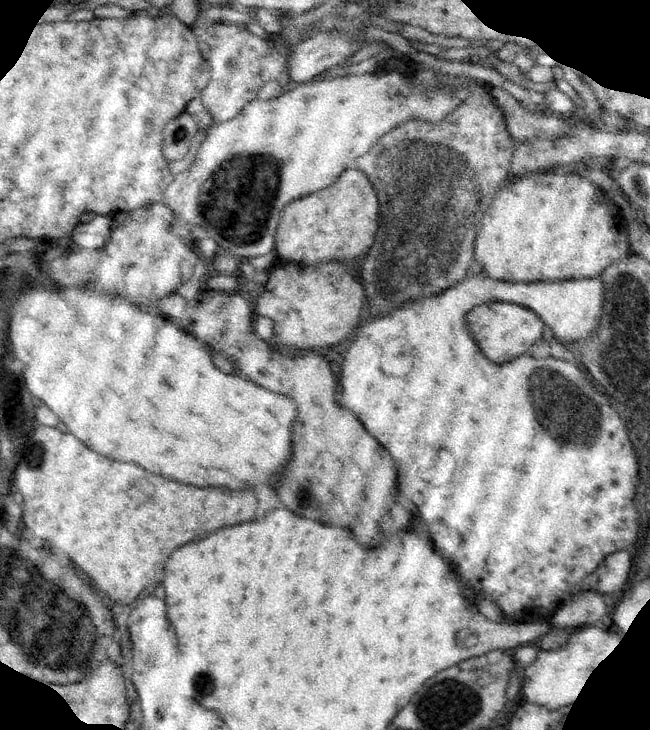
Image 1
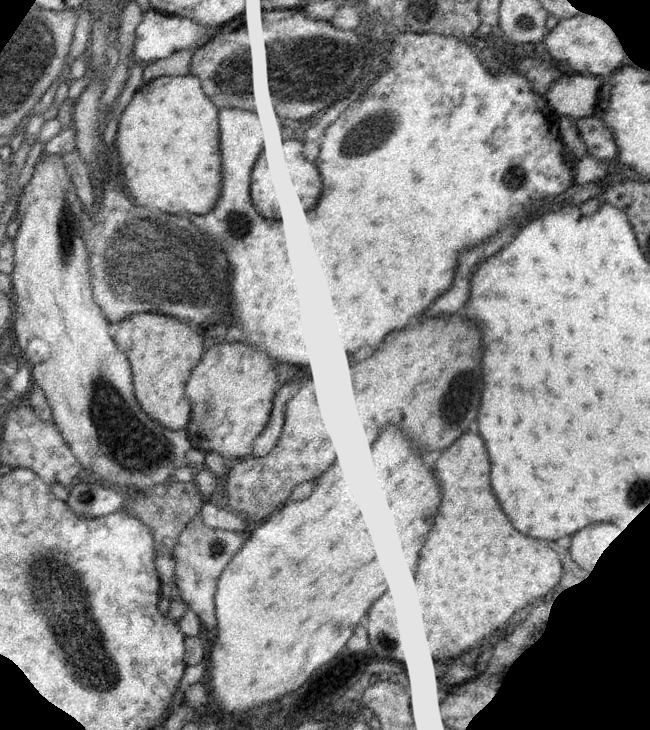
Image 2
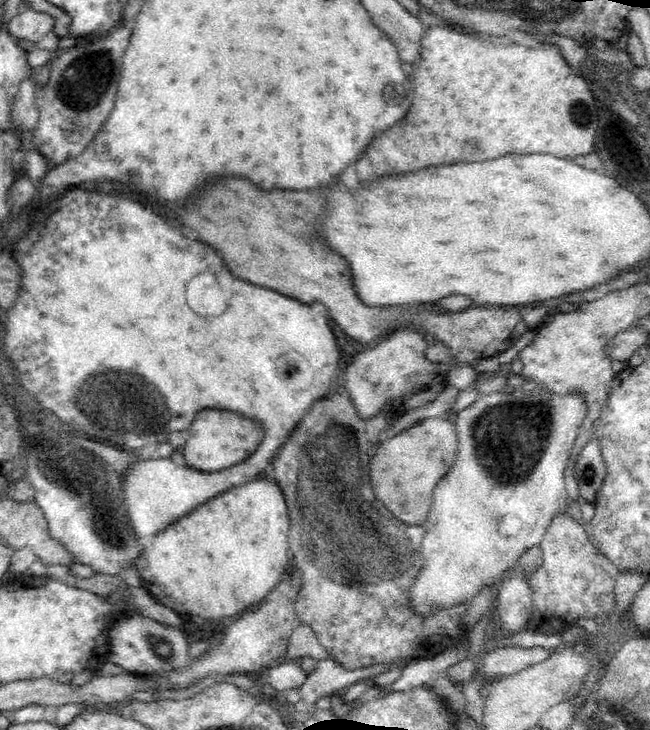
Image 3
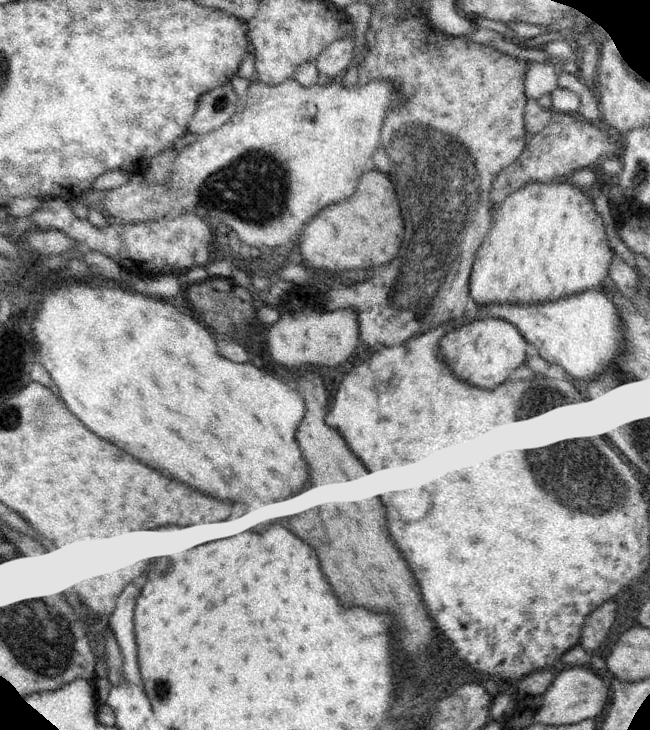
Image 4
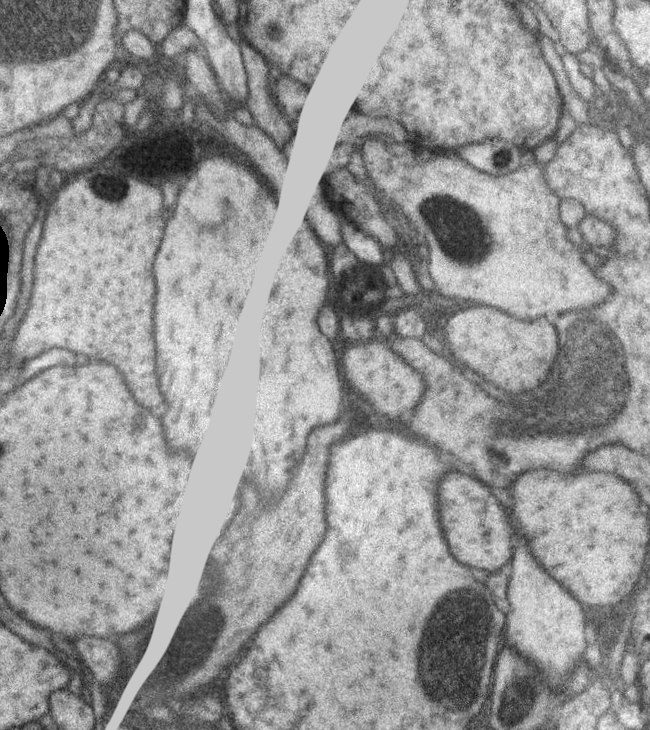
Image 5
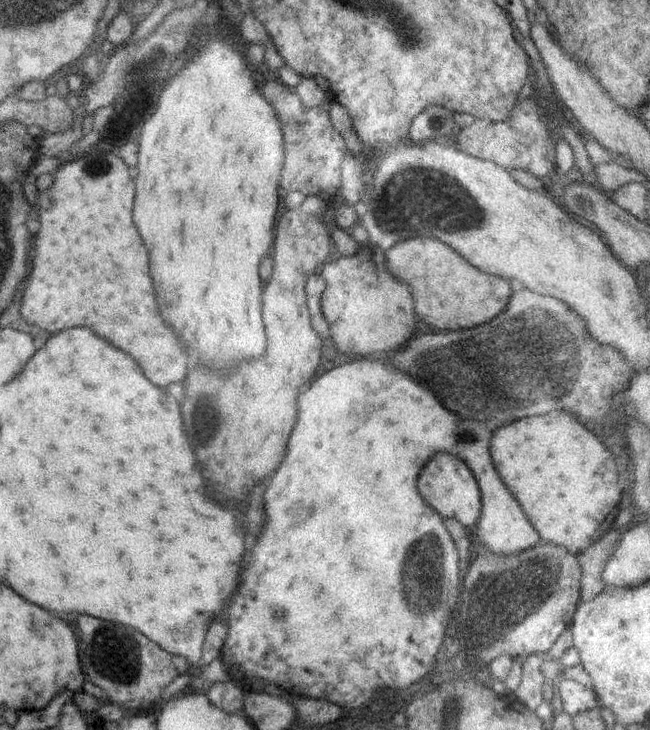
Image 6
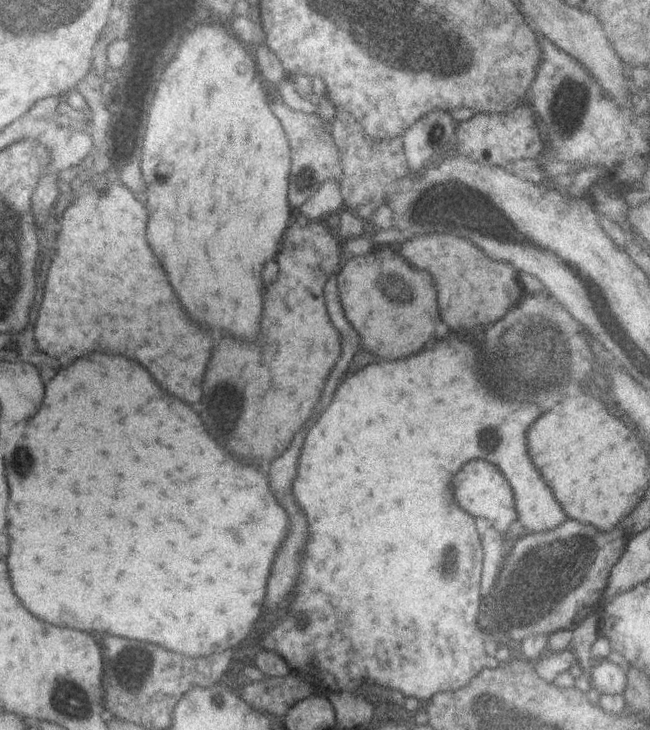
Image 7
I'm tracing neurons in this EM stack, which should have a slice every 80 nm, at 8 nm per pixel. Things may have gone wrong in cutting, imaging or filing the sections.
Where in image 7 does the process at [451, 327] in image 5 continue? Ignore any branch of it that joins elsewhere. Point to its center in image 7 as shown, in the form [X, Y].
[473, 291]

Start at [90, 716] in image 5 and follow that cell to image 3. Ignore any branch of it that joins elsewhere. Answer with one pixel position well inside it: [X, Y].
[30, 25]

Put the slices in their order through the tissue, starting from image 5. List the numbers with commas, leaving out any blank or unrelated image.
5, 4, 3, 1, 6, 2, 7

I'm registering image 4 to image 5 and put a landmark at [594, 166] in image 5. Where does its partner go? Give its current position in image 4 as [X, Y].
[285, 28]

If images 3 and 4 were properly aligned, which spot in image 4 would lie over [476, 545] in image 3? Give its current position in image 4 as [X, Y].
[342, 113]

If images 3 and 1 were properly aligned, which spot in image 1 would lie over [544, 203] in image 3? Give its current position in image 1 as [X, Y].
[110, 406]

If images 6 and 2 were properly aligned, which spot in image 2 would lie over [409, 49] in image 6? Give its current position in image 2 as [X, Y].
[70, 582]

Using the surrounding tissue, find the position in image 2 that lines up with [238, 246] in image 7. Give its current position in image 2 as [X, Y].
[313, 532]

